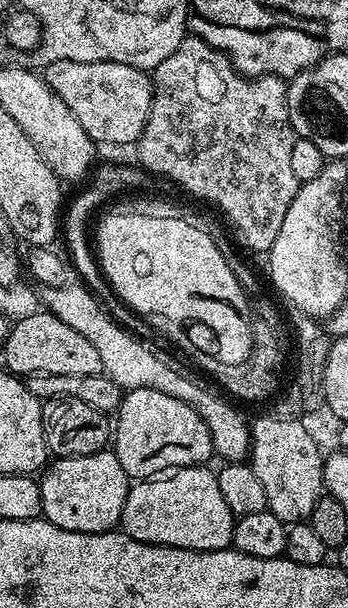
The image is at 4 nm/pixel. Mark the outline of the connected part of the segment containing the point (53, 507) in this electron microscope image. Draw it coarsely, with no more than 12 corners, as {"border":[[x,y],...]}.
{"border":[[112,450],[64,456],[40,476],[42,516],[117,529],[132,483]]}

